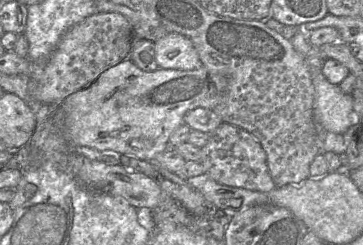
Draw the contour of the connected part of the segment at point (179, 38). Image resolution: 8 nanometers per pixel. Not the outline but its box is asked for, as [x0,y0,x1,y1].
[154,33,203,70]

